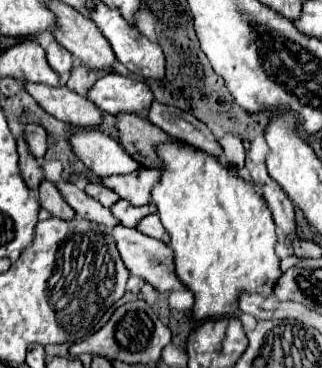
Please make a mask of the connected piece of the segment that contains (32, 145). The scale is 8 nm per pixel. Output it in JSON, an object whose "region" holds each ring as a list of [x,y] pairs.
{"region":[[[26,124],[24,126],[24,140],[28,150],[34,158],[42,158],[46,152],[46,130],[40,124]]]}

